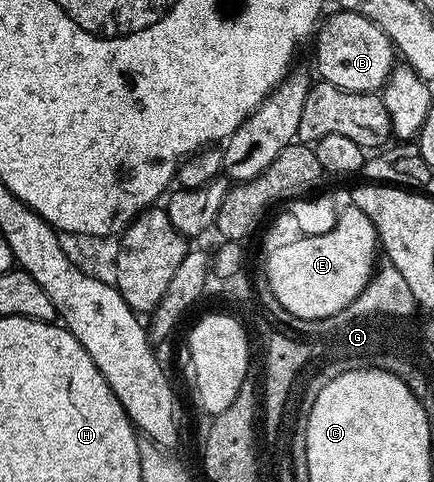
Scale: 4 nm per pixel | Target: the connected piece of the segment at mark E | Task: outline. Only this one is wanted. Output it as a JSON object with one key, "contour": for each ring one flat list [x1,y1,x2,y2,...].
{"contour":[[352,204,339,215,334,227,325,234,304,236,294,243,273,248,270,253,266,274,274,298,278,299,292,319,301,317,307,323,313,323,342,311,358,299,359,293,366,287,378,265,378,238,374,223,370,223,370,219,366,219,366,215,362,215,362,211,358,211,358,207]]}

